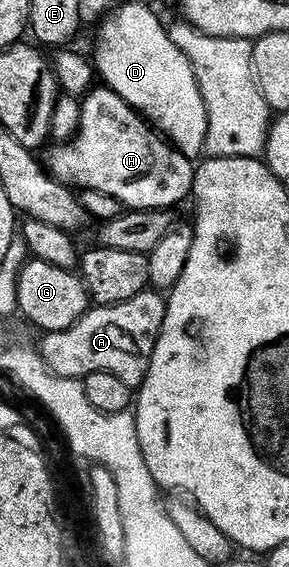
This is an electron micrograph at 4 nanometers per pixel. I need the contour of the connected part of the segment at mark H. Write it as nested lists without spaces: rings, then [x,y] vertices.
[[[103,84],[93,85],[80,103],[80,124],[69,141],[53,145],[46,158],[46,166],[57,182],[80,190],[96,189],[100,193],[119,198],[125,208],[138,210],[163,210],[175,207],[175,202],[187,199],[192,192],[194,162],[165,140],[149,123],[145,116],[135,110],[118,93]]]

